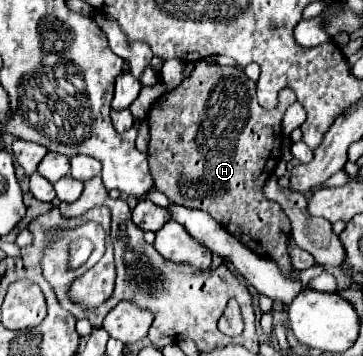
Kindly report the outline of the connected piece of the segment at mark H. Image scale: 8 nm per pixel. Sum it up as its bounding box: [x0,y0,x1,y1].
[148,60,294,278]

